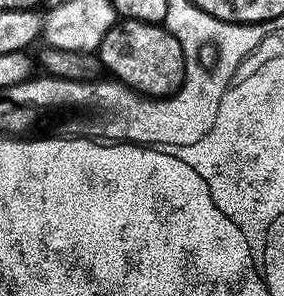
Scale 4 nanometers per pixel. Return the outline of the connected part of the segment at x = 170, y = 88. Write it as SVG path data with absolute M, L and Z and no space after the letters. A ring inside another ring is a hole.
M116 20L105 39L101 39L97 56L100 66L106 72L108 69L116 82L148 97L169 97L182 87L185 79L185 55L181 43L177 43L170 28L153 21Z

